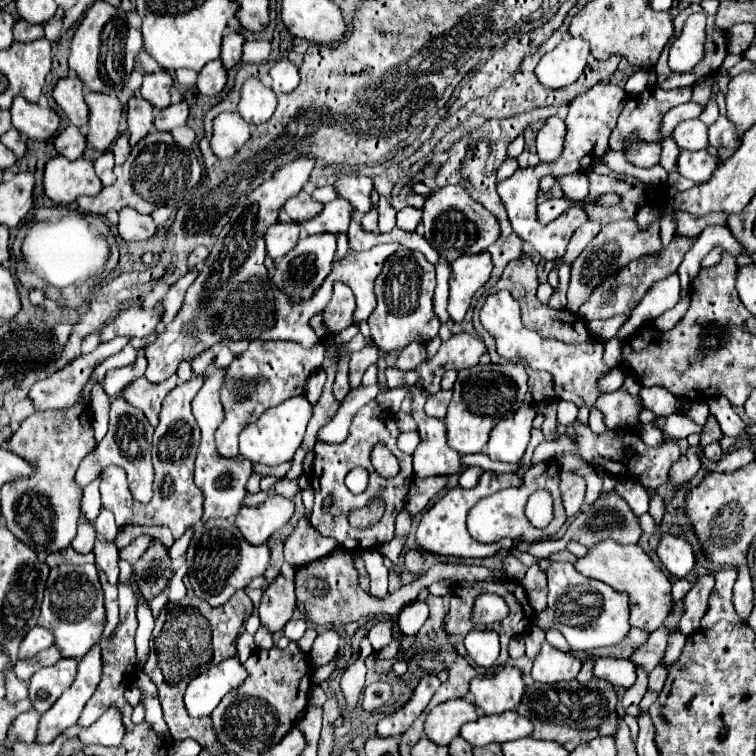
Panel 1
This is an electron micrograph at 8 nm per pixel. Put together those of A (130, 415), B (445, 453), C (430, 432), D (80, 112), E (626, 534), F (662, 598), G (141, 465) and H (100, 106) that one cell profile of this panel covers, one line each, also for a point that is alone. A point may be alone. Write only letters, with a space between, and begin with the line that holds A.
A G
B C
D
E
F
H

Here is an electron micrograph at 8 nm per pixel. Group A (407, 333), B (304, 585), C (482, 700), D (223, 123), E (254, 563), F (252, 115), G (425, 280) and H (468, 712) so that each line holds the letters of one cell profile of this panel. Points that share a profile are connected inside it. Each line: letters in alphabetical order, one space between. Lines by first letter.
A G
B
C
D
E
F
H

